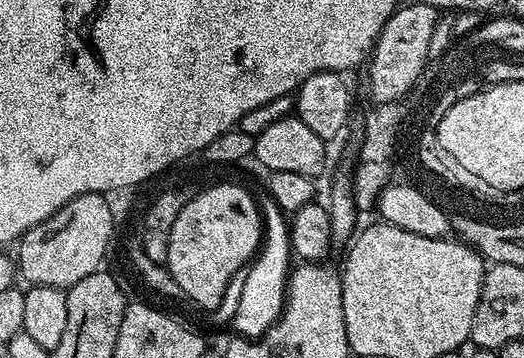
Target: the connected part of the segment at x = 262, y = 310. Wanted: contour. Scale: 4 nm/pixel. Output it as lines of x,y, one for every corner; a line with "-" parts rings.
268,192
257,197
263,220
263,237
259,254
249,267
248,277
243,287
240,303
236,309
232,328
237,335
245,338
261,337
263,332
275,322
285,305
286,284
292,266
290,231
287,217
272,200

